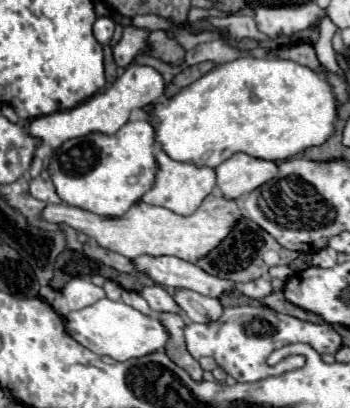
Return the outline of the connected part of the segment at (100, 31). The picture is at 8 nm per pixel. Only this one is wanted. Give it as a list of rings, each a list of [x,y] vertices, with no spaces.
[[[99,17],[95,23],[93,23],[93,35],[95,39],[101,43],[101,45],[107,45],[113,37],[115,30],[115,23],[110,17]]]

